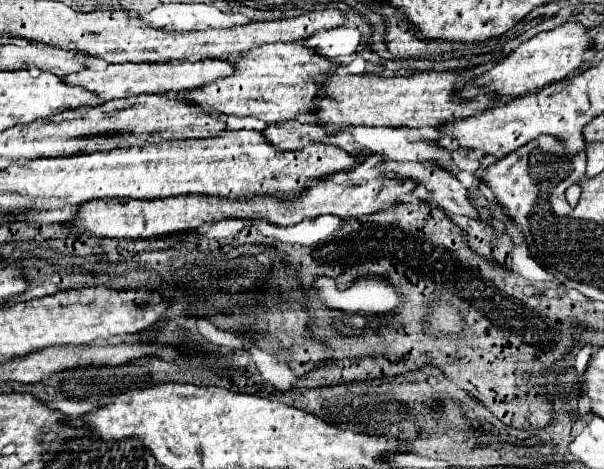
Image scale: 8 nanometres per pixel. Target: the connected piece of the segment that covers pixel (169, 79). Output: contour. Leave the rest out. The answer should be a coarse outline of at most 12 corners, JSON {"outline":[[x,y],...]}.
{"outline":[[228,61],[120,63],[62,77],[100,103],[180,93],[232,75]]}

